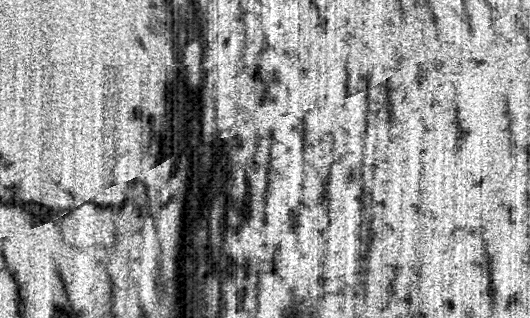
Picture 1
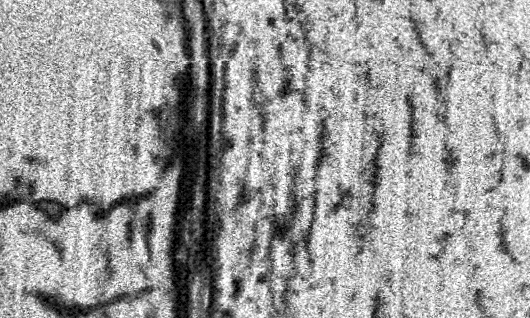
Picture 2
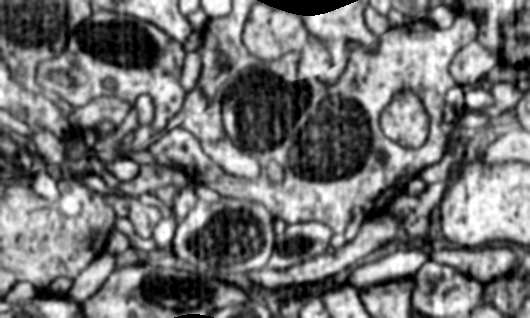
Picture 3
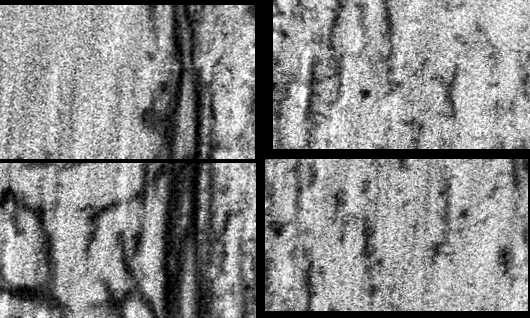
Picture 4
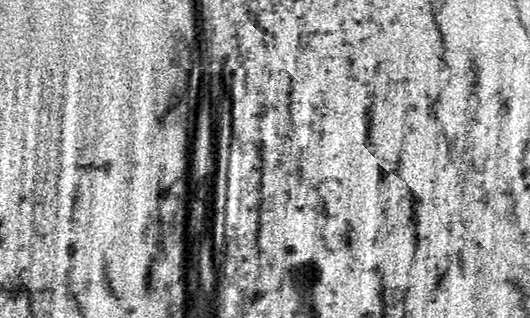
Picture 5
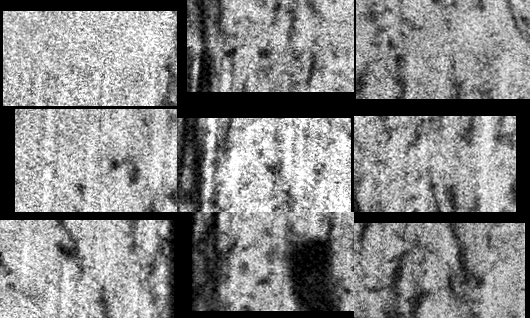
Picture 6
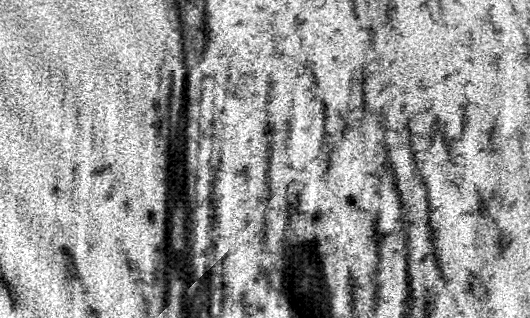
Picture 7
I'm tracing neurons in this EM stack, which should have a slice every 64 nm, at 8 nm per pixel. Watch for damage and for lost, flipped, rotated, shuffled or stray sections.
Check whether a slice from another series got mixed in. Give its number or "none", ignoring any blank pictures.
3

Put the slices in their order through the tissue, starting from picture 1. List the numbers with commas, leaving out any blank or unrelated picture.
1, 2, 4, 5, 6, 7

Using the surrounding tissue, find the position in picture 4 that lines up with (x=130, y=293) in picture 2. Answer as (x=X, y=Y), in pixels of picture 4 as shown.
(x=120, y=296)

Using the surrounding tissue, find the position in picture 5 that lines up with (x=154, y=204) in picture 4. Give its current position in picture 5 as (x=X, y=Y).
(x=172, y=209)

